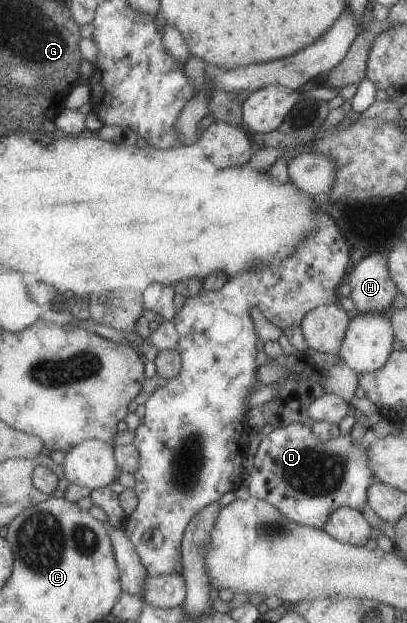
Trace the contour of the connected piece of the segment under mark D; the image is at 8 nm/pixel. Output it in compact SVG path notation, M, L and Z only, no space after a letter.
M291 423L273 429L260 436L256 453L252 460L252 471L245 479L251 497L260 498L272 504L273 507L293 523L321 529L328 516L339 507L356 508L360 510L366 503L366 490L373 481L371 469L367 466L366 443L369 437L353 446L349 434L336 436L328 441L320 441L310 427Z

